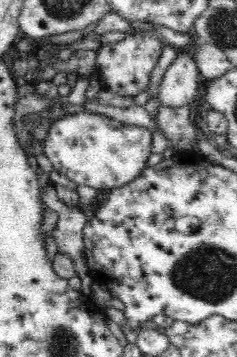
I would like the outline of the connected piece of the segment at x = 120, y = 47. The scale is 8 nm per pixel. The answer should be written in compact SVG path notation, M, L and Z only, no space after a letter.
M150 23L148 27L137 29L131 35L126 34L124 39L111 45L110 48L100 46L96 52L97 70L104 75L106 78L105 86L108 86L112 92L132 97L147 88L149 77L155 64L157 64L157 60L159 60L161 48L164 45L191 47L195 41L195 35L192 33L180 33L163 25Z

